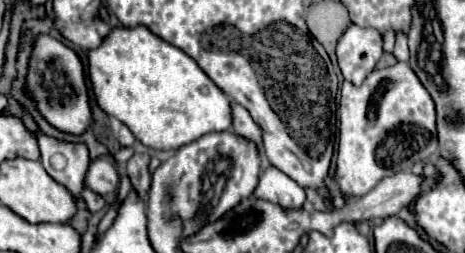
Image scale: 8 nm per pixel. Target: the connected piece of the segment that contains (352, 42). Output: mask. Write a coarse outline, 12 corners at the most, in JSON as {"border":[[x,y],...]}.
{"border":[[351,24],[337,42],[345,80],[361,84],[383,54],[375,28]]}

